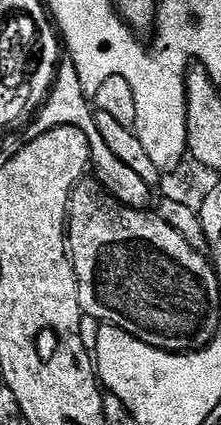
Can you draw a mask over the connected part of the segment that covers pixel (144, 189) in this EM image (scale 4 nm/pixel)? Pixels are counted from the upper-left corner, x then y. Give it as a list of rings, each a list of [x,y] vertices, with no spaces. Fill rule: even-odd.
[[[64,59],[64,63],[60,63],[56,75],[59,78],[60,87],[56,89],[51,104],[48,105],[41,121],[38,122],[39,131],[48,132],[62,125],[73,125],[75,128],[81,129],[89,138],[90,167],[94,179],[98,180],[99,184],[123,205],[129,206],[130,209],[148,211],[152,207],[150,205],[153,200],[152,185],[139,176],[121,157],[117,156],[109,148],[109,144],[105,142],[103,134],[96,124],[96,113],[90,104],[87,93],[81,86],[80,76],[77,74],[76,66],[71,59]]]

